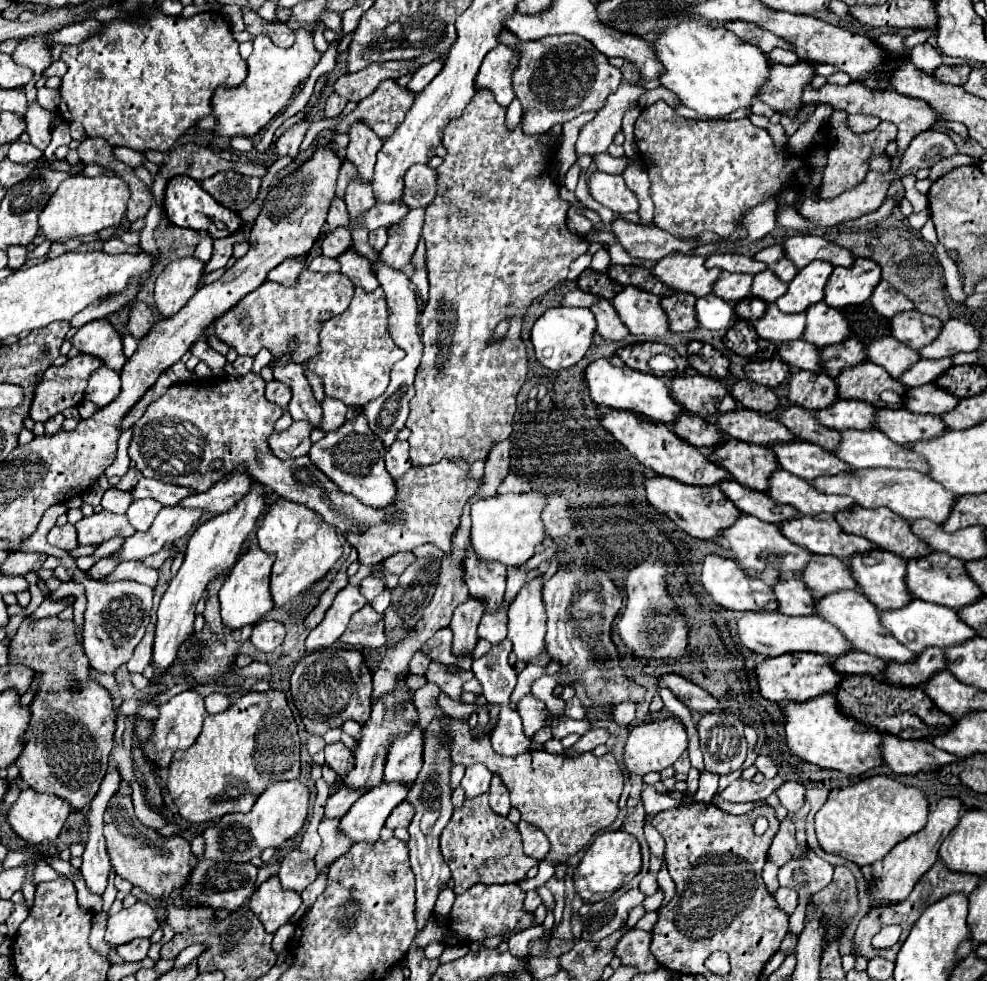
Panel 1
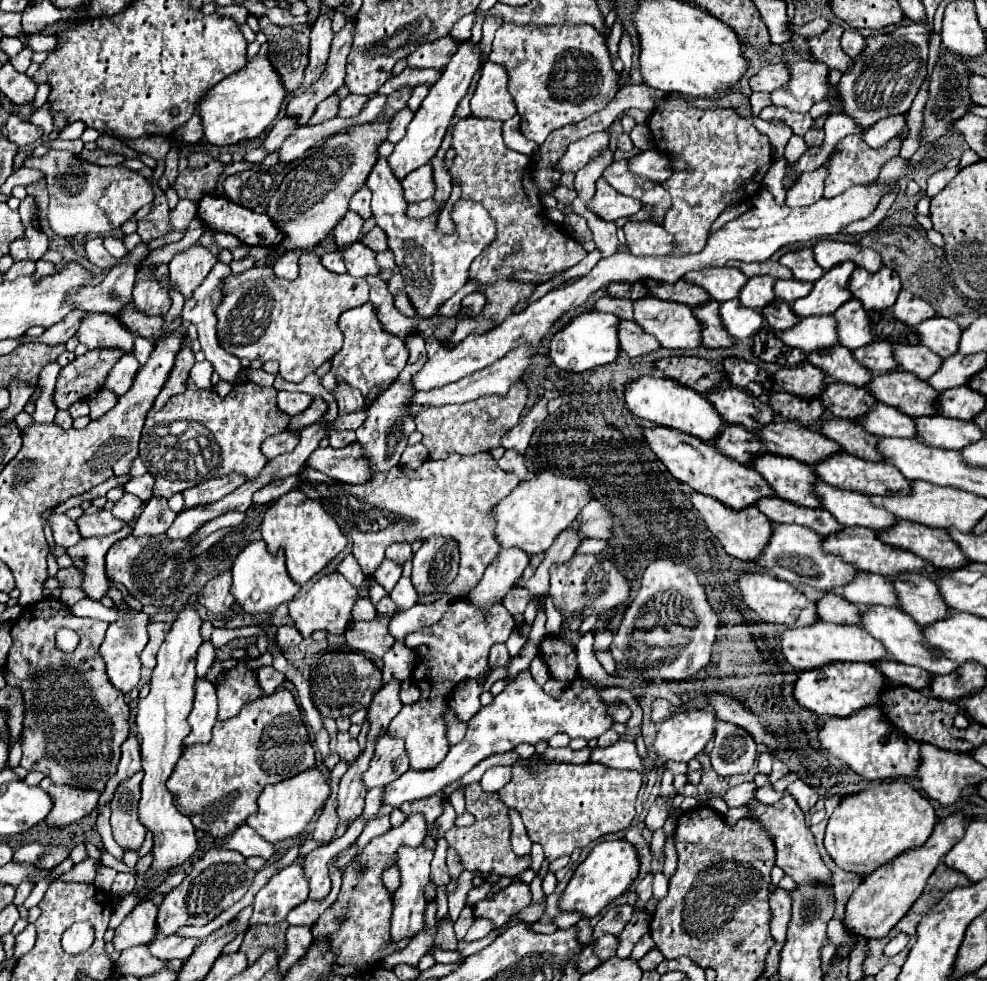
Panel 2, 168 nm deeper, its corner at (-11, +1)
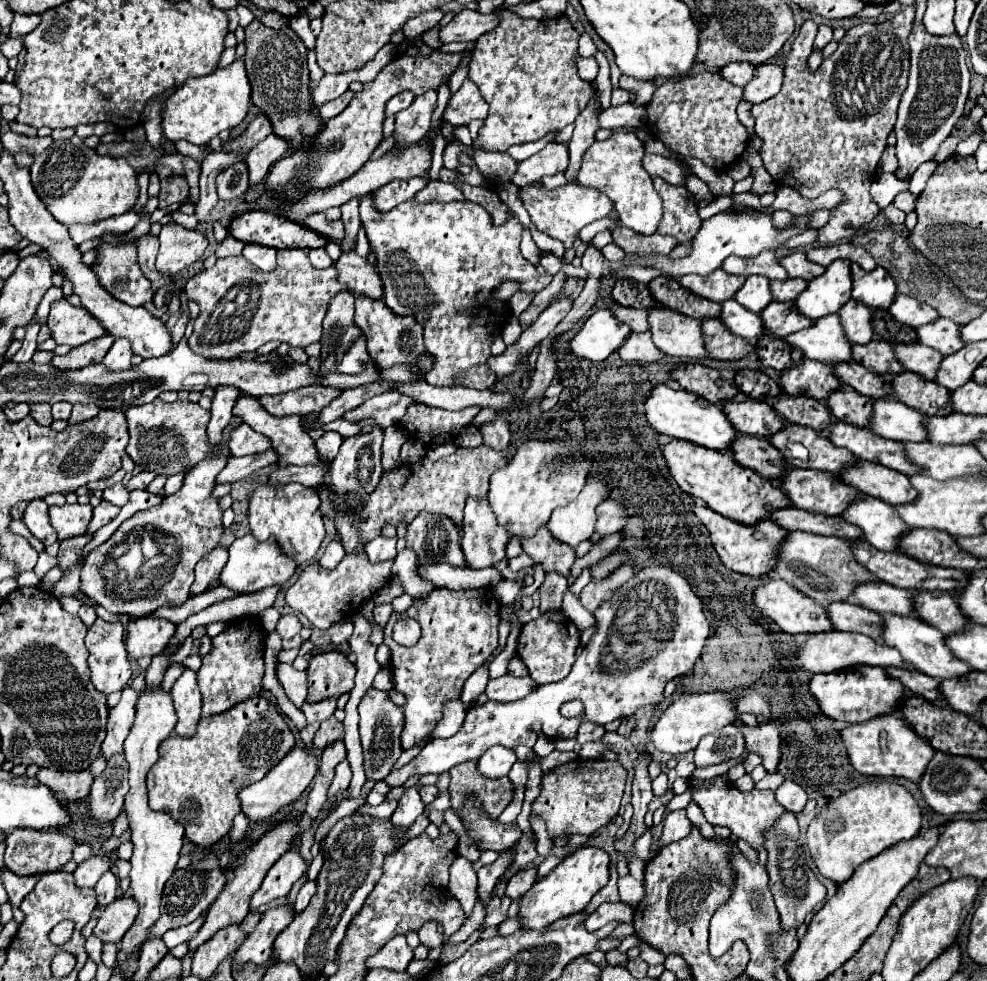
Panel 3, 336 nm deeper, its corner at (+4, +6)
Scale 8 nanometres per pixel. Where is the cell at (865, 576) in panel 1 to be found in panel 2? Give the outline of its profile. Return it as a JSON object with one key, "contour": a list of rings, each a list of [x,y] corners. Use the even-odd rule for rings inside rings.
{"contour":[[[915,575],[915,583],[895,581],[895,589],[901,601],[901,609],[921,627],[947,619],[949,607],[941,597],[939,587],[935,587],[935,581],[927,579],[927,575]]]}

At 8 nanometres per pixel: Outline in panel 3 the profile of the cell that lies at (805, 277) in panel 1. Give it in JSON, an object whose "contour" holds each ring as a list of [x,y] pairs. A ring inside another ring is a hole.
{"contour":[[[834,260],[822,276],[808,282],[806,290],[800,294],[800,298],[796,298],[794,306],[806,318],[816,320],[826,314],[834,314],[850,300],[850,292],[850,260]]]}

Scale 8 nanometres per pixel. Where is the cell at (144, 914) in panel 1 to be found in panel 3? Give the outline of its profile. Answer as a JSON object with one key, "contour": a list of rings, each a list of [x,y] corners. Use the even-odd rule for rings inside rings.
{"contour":[[[124,894],[116,898],[112,904],[108,904],[98,918],[98,924],[94,928],[94,934],[102,942],[114,942],[120,944],[120,938],[128,932],[128,926],[136,920],[136,900],[130,894]]]}

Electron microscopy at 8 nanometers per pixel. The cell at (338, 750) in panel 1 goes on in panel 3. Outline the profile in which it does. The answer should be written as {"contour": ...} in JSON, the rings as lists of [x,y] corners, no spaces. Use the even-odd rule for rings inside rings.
{"contour":[[[334,716],[324,720],[314,736],[314,748],[326,748],[332,742],[338,742],[344,738],[344,730],[342,730],[342,722],[338,722]]]}

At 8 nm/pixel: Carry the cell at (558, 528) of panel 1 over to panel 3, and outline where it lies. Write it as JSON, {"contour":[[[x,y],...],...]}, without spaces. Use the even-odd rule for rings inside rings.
{"contour":[[[604,500],[600,508],[596,508],[596,514],[598,514],[596,532],[600,536],[620,532],[620,528],[624,526],[624,508],[614,500]]]}

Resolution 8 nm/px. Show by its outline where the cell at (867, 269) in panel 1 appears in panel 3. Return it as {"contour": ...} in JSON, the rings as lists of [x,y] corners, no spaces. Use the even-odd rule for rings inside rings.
{"contour":[[[852,264],[852,282],[854,282],[852,284],[852,298],[858,302],[864,302],[868,308],[888,308],[896,296],[894,280],[890,278],[890,274],[882,266],[876,266],[874,270],[866,272],[858,264]]]}

